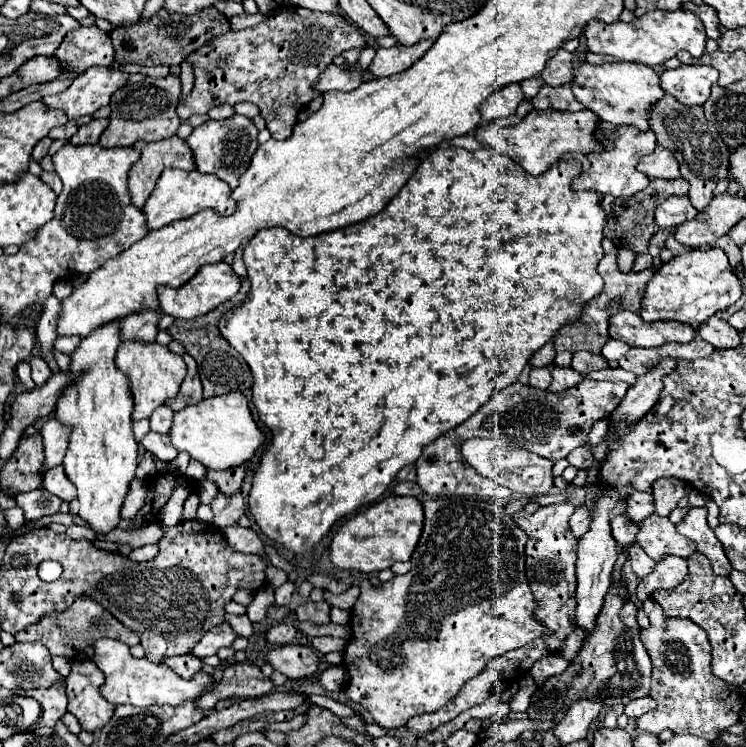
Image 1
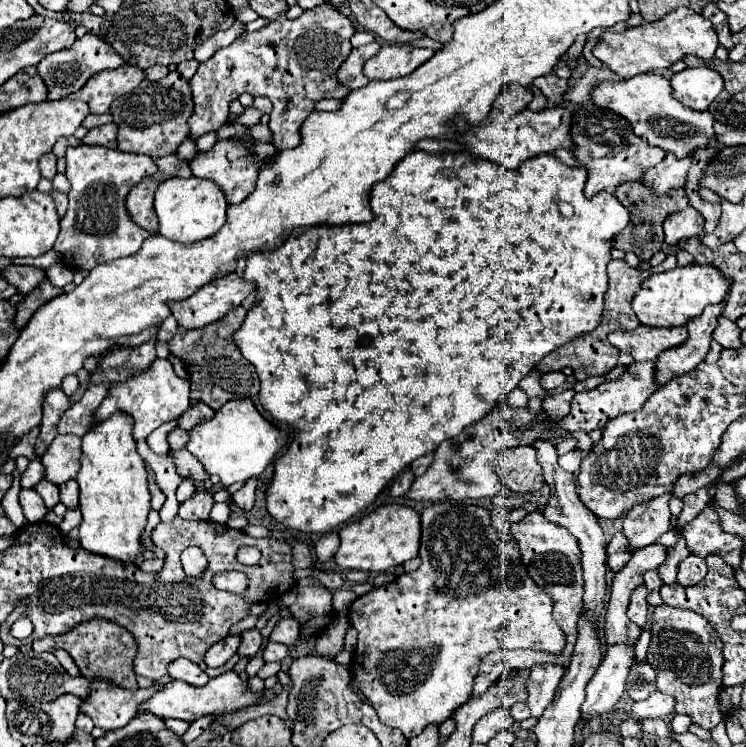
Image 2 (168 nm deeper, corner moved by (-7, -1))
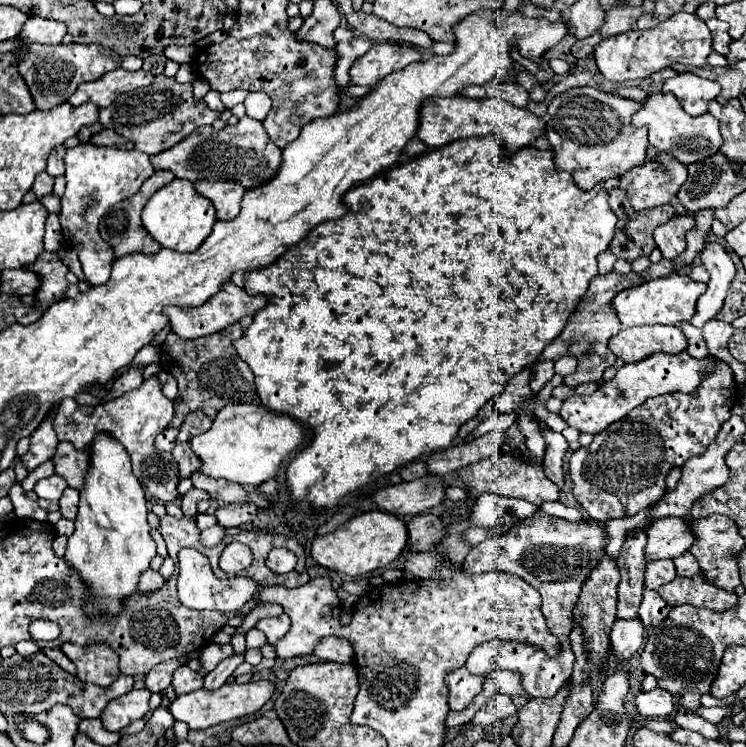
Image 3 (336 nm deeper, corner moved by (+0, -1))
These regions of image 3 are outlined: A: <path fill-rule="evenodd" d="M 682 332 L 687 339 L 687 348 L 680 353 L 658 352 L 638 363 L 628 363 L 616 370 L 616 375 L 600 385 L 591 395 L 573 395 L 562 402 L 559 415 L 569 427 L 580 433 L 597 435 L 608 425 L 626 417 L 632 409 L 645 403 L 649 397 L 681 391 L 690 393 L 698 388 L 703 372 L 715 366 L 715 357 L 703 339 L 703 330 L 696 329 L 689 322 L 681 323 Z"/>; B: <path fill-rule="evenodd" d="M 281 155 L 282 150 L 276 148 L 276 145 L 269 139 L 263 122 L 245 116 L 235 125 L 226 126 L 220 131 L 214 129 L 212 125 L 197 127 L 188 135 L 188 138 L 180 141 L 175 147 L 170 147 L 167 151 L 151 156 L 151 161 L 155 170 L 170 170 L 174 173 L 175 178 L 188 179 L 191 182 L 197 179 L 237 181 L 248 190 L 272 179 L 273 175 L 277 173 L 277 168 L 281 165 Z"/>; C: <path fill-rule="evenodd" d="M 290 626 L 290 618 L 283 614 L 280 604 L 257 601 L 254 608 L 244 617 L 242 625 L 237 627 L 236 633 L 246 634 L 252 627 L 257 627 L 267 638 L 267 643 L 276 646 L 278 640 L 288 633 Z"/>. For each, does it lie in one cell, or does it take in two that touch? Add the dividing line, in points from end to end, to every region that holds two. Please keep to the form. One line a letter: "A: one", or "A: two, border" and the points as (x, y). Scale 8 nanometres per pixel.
A: two, border (685, 351), (694, 358), (710, 356)
B: one
C: two, border (282, 614), (262, 618), (255, 626)

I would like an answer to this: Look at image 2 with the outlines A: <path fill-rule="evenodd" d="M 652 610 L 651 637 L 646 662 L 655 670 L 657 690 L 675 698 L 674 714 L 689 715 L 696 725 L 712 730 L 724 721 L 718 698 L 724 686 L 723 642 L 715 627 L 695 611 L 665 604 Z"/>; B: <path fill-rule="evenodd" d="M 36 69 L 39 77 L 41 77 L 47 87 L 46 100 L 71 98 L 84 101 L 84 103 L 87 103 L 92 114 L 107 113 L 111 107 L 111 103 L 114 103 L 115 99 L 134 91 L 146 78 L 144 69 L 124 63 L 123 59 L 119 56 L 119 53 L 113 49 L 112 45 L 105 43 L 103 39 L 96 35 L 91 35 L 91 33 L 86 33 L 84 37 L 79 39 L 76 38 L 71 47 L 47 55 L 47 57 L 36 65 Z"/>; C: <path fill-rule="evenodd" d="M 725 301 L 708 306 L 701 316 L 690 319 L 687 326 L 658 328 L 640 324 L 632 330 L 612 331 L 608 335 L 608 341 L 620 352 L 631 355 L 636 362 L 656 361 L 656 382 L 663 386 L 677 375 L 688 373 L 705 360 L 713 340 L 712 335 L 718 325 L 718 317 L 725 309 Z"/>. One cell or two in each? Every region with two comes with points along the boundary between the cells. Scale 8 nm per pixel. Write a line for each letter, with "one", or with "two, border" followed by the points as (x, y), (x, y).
A: one
B: two, border (124, 64), (97, 72), (68, 97)
C: two, border (686, 326), (687, 337), (677, 346), (664, 350), (656, 360)

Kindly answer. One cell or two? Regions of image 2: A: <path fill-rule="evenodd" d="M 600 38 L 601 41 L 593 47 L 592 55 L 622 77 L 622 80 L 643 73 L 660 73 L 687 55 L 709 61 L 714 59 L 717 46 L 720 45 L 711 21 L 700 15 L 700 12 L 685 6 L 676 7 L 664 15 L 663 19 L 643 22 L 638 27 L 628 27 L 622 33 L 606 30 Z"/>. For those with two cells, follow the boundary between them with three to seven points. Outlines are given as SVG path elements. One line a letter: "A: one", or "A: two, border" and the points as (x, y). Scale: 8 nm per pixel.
A: one

